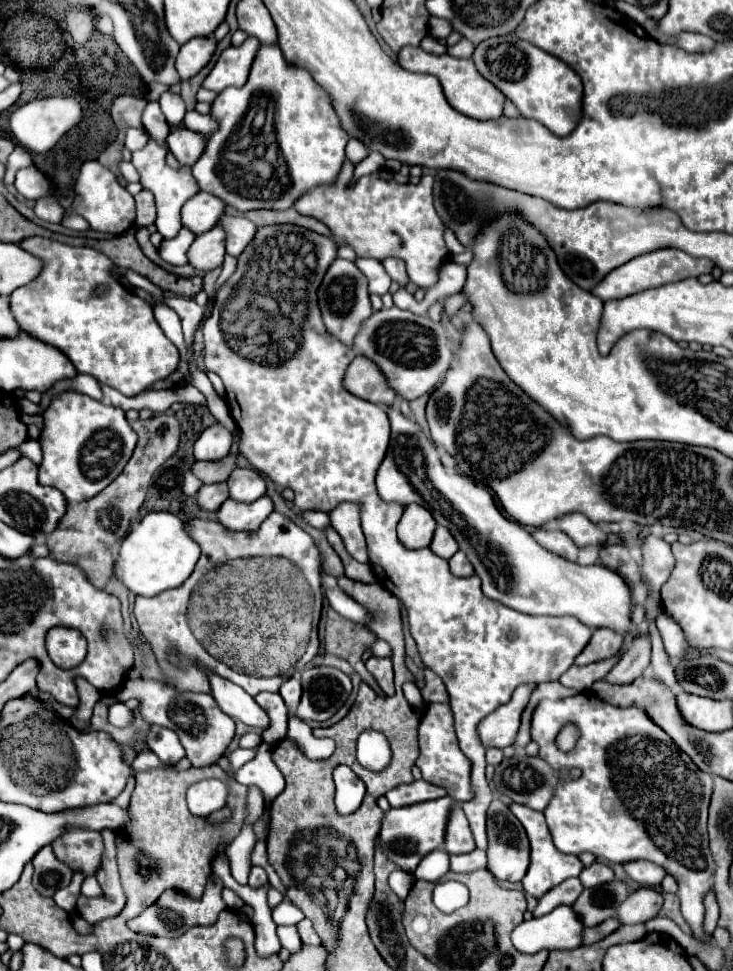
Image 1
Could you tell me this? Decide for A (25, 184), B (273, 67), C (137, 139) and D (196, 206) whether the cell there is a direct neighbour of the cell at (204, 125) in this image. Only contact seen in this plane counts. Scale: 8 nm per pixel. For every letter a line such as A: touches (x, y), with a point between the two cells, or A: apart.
A: apart
B: touches (217, 124)
C: apart
D: apart

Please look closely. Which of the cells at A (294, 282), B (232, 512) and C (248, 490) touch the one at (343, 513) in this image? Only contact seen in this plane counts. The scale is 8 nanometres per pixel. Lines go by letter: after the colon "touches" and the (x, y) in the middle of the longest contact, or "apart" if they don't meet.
A: touches (360, 522)
B: apart
C: apart

